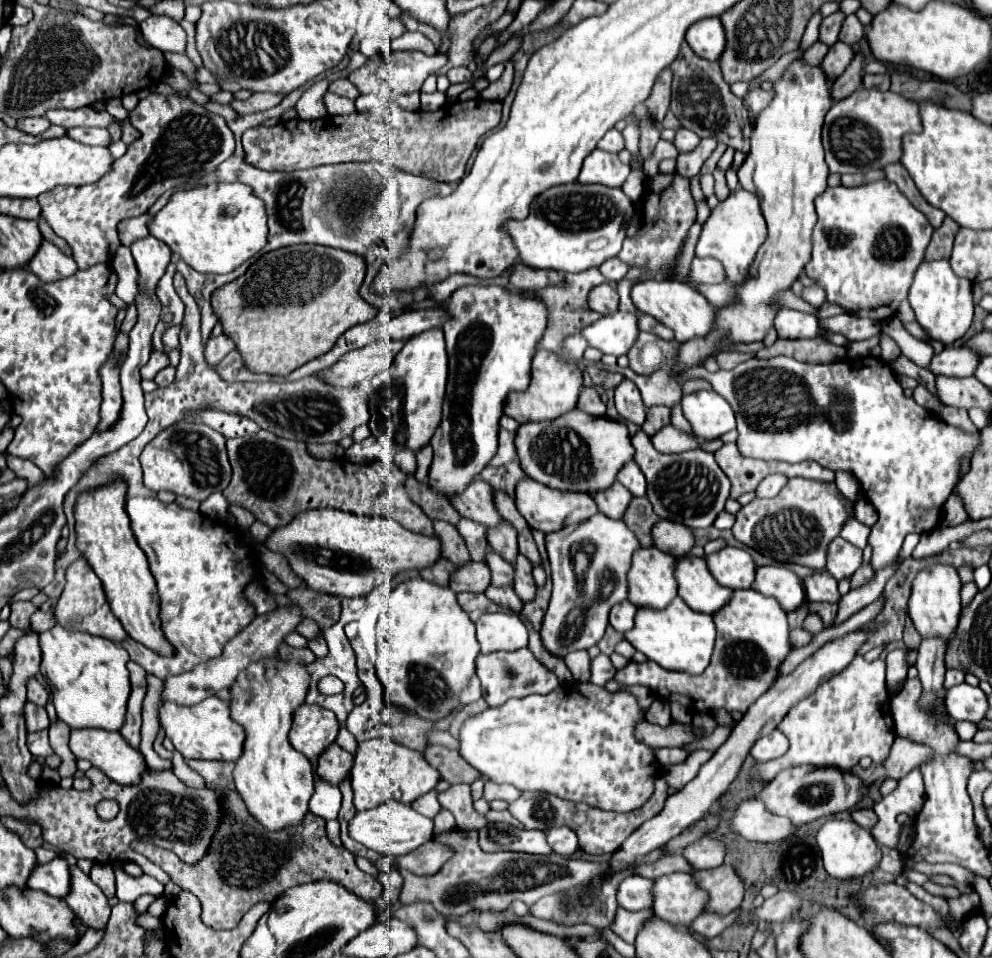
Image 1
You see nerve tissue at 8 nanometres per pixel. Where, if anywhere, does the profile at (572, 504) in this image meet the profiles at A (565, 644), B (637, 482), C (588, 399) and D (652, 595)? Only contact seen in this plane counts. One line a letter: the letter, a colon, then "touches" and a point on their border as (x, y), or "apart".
A: touches (572, 525)
B: apart
C: apart
D: apart

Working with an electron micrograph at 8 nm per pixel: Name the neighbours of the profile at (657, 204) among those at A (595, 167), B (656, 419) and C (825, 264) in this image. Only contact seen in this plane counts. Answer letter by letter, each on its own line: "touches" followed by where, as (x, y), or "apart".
A: apart
B: apart
C: apart

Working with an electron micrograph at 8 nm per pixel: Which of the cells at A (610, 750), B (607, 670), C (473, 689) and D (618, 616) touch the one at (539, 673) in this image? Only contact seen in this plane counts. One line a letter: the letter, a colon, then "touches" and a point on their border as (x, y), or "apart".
A: touches (525, 696)
B: apart
C: touches (480, 685)
D: apart

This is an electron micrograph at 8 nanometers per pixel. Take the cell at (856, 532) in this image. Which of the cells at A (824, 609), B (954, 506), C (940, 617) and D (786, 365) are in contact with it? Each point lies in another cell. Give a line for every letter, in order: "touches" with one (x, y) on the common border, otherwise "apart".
A: apart
B: apart
C: apart
D: touches (869, 535)

